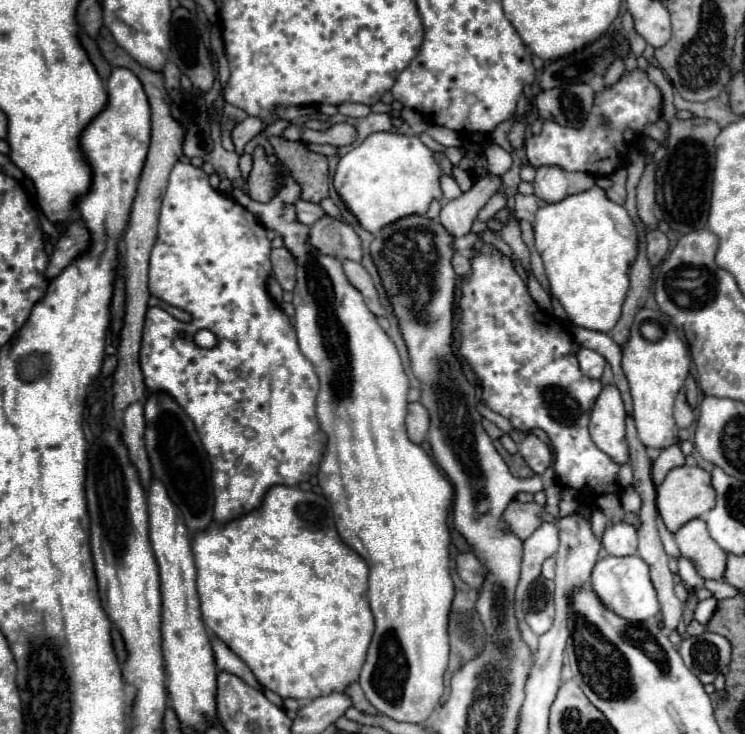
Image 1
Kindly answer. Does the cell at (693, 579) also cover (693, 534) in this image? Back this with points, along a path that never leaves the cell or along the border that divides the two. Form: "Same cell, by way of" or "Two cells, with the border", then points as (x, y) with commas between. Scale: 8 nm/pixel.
Two cells, with the border (679, 555), (689, 558), (694, 563), (698, 574), (705, 580)

